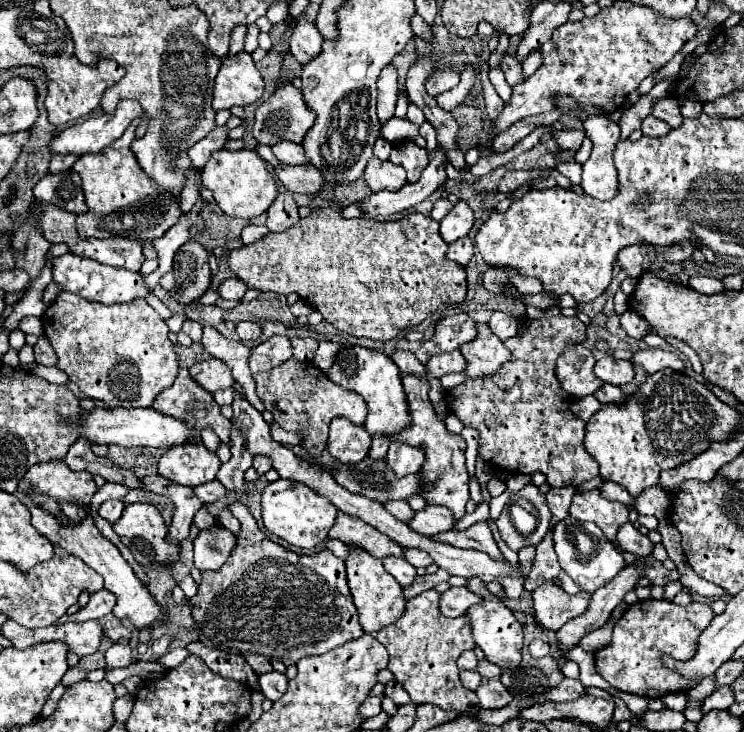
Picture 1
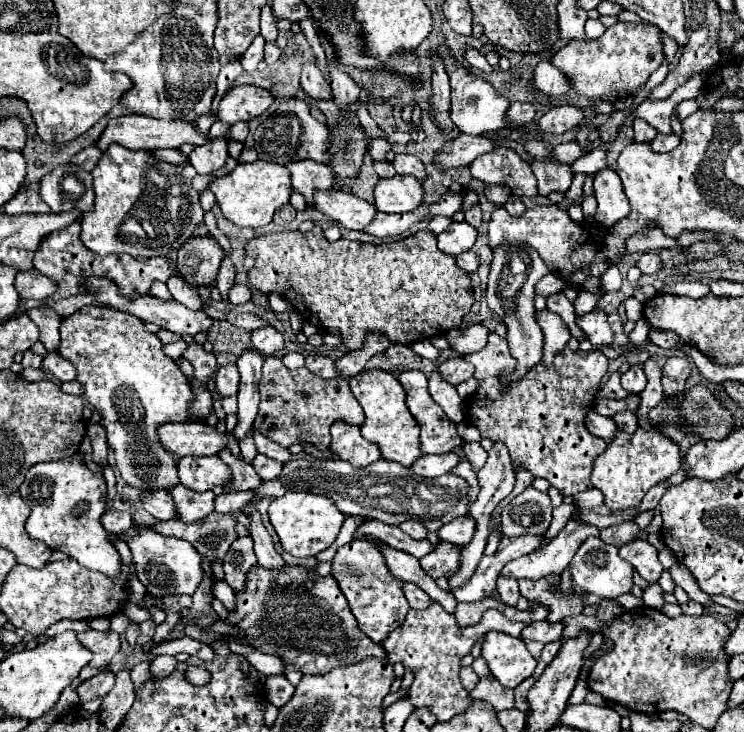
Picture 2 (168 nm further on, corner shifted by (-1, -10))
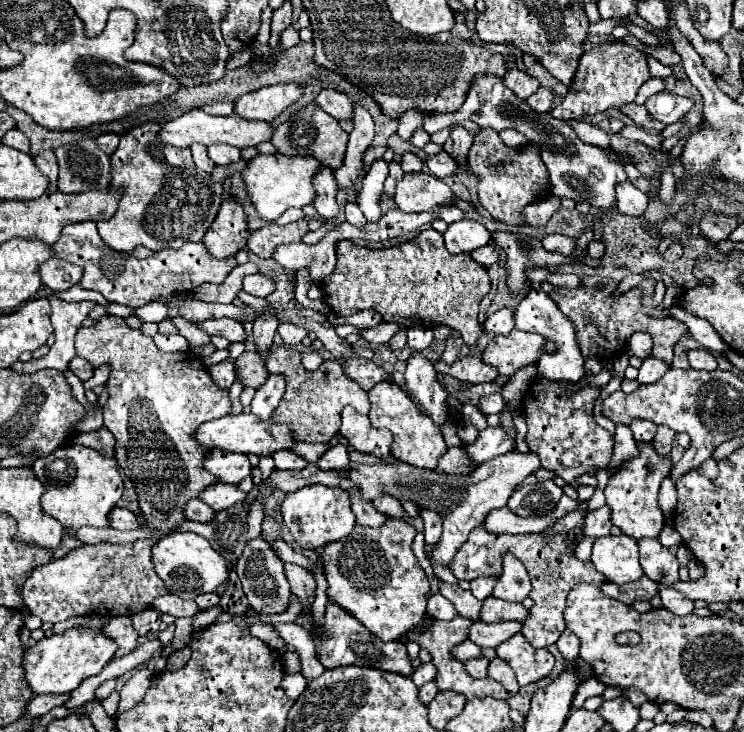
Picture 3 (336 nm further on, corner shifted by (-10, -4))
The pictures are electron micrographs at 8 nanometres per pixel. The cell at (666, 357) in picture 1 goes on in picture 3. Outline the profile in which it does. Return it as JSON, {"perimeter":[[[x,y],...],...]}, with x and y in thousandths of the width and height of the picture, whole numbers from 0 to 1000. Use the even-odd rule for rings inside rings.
{"perimeter":[[[933,477],[925,480],[925,493],[930,504],[946,504],[946,507],[960,507],[965,504],[965,493],[960,488],[960,482],[946,480],[946,477]]]}

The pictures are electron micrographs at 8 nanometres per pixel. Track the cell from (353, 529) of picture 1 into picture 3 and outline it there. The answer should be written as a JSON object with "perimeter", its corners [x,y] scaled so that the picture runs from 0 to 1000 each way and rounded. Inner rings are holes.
{"perimeter":[[[591,794],[591,810],[613,829],[616,840],[621,840],[632,848],[645,848],[648,824],[632,807],[624,807],[616,799],[605,799],[605,796]]]}

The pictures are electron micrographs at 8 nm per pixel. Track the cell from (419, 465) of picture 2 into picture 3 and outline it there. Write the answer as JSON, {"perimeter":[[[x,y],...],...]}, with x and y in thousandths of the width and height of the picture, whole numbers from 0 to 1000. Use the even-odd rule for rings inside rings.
{"perimeter":[[[653,583],[651,589],[645,589],[645,597],[640,600],[637,608],[629,608],[629,622],[645,633],[677,622],[683,616],[688,616],[688,611],[694,608],[694,586],[680,589],[677,583]]]}

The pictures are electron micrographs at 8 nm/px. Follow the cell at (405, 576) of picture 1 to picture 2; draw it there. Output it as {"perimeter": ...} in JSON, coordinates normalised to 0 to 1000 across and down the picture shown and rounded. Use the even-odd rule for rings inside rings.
{"perimeter":[[[542,794],[542,810],[544,810],[544,816],[555,832],[569,832],[569,829],[577,829],[577,824],[579,824],[577,813],[566,802],[560,802],[558,796]]]}

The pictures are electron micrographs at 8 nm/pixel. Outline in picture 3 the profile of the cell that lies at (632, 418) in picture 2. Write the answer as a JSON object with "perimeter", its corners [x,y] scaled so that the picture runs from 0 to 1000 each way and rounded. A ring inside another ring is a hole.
{"perimeter":[[[852,572],[849,581],[847,581],[847,589],[849,589],[849,594],[852,594],[852,600],[858,605],[874,605],[879,600],[879,594],[882,594],[882,586],[884,583],[879,578],[863,575],[863,572]]]}

